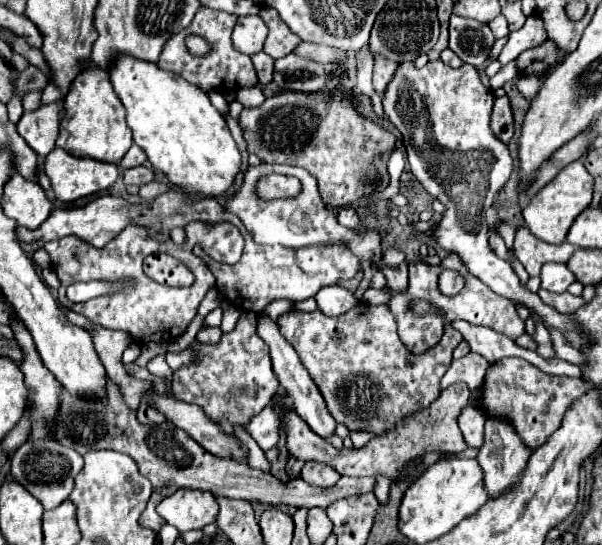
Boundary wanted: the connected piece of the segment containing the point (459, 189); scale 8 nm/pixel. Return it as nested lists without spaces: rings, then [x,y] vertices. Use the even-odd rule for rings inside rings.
[[[411,61],[401,63],[393,81],[383,95],[385,117],[401,131],[407,149],[407,161],[421,185],[445,205],[445,213],[429,231],[433,243],[461,257],[463,267],[481,279],[495,293],[517,299],[543,317],[547,327],[559,329],[565,339],[579,349],[583,337],[569,315],[541,303],[541,299],[523,287],[511,265],[499,259],[489,247],[487,209],[493,207],[497,191],[505,185],[513,171],[513,159],[505,143],[501,143],[489,129],[489,115],[493,107],[493,93],[481,83],[479,71],[473,65],[453,69],[443,61],[429,61],[423,69],[415,69]],[[433,139],[435,147],[431,147]],[[437,147],[453,147],[453,151],[437,151]]]

